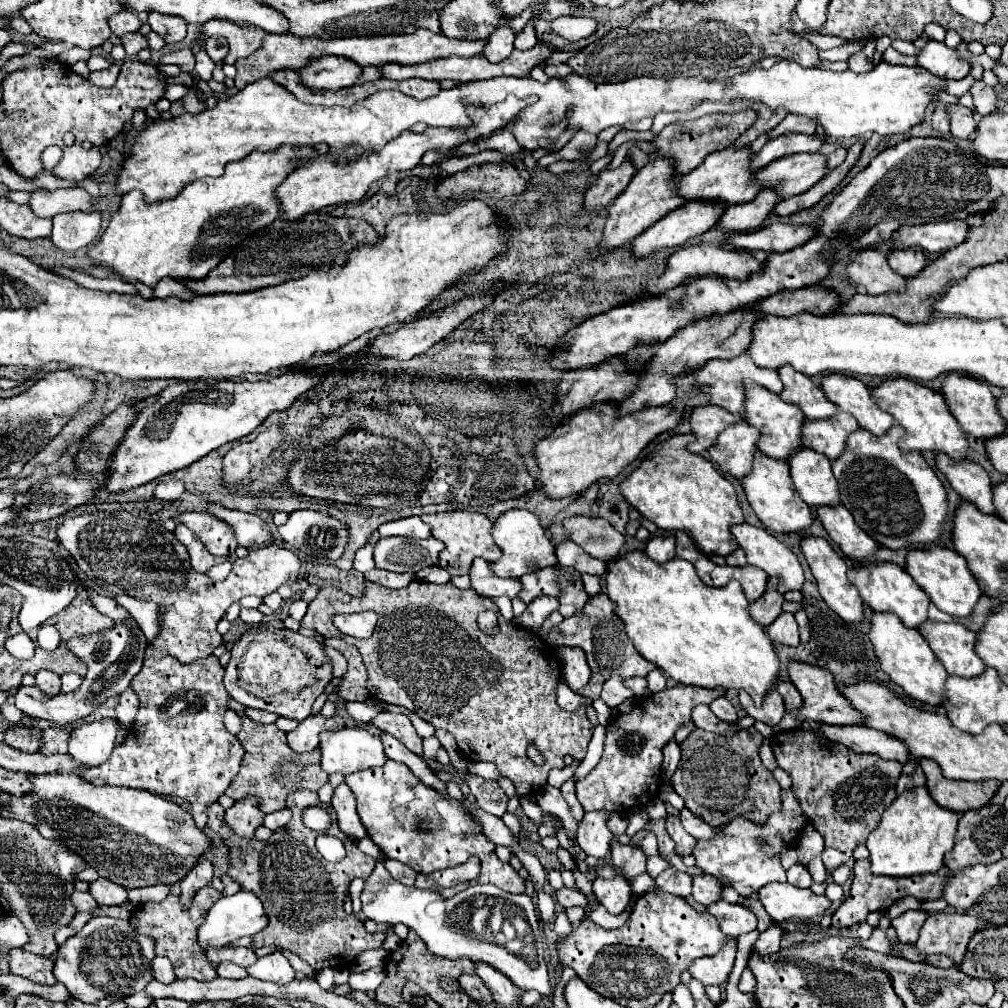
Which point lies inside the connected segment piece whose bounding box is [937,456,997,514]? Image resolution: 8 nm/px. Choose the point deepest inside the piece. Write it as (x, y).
(970, 481)

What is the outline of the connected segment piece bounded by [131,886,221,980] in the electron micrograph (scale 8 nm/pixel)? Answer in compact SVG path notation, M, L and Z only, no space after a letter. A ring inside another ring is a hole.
M213 886L201 888L191 906L185 910L177 896L167 896L163 902L147 902L133 910L131 924L139 934L145 934L155 940L155 954L167 956L173 964L177 978L195 978L195 980L213 980L217 976L217 968L207 960L205 950L197 942L197 926L203 920L203 912L209 910L217 900L219 892Z

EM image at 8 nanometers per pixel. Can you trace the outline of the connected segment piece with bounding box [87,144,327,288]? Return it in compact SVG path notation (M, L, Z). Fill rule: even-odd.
M325 144L315 148L287 148L281 146L277 152L253 152L243 160L229 162L225 174L219 178L201 178L195 182L185 184L185 188L169 200L157 200L147 204L145 196L139 190L131 190L123 196L119 212L109 222L107 230L103 232L101 240L95 246L89 246L87 258L97 264L113 270L119 278L127 282L141 282L145 286L155 288L161 278L175 278L175 280L199 280L205 278L221 260L229 256L229 252L255 230L265 228L277 218L277 200L273 200L273 188L295 170L295 162L301 158L311 158L315 154L325 154Z

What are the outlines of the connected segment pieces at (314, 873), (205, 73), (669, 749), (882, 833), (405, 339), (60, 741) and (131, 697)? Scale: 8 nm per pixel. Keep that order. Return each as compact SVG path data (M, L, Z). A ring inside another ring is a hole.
M219 802L209 804L207 826L223 840L229 850L229 876L241 884L241 888L251 890L263 902L267 918L271 920L265 930L253 936L251 948L261 946L277 946L297 954L305 960L313 970L323 968L349 968L357 960L357 956L365 950L381 948L385 942L383 932L369 934L363 922L357 916L349 916L343 910L343 902L347 898L347 888L355 876L369 876L375 868L375 858L363 854L353 838L347 838L337 822L331 806L321 806L331 816L331 826L325 832L315 832L303 824L303 812L293 812L291 822L273 834L273 838L265 844L261 840L245 840L231 832L225 824L225 810ZM319 834L329 834L335 838L343 838L347 848L347 856L341 862L327 862L315 848L315 838Z
M199 52L195 54L197 58L197 64L195 64L195 72L199 74L201 80L211 80L211 72L215 68L215 62L207 56L207 52Z
M675 739L670 740L663 748L663 762L661 766L661 776L670 780L681 760L680 746Z
M919 786L903 792L881 816L881 824L867 838L871 852L871 872L883 876L919 876L935 874L943 868L943 856L953 848L959 814L933 804L929 792Z
M493 292L481 294L481 296L463 298L459 304L447 306L447 308L443 308L443 310L431 314L431 316L425 316L425 318L421 318L421 320L409 322L409 324L401 326L401 328L399 328L397 332L393 332L393 334L377 336L377 338L373 340L373 344L367 348L367 352L369 352L369 354L375 354L375 356L391 356L391 358L397 358L397 360L409 360L409 358L413 358L413 356L417 356L417 354L423 354L423 352L427 352L435 342L439 342L439 340L443 340L447 334L451 334L465 318L469 318L471 314L475 314L475 312L483 310L485 306L489 306L489 304L491 304L491 294L493 294Z
M51 724L45 730L43 744L41 744L39 752L45 754L45 756L49 756L49 754L65 754L67 752L67 742L69 742L69 734L61 726Z
M127 688L125 692L119 694L119 702L117 702L117 708L115 708L117 720L125 730L131 730L137 710L139 710L139 698L135 696L135 692L131 688Z

